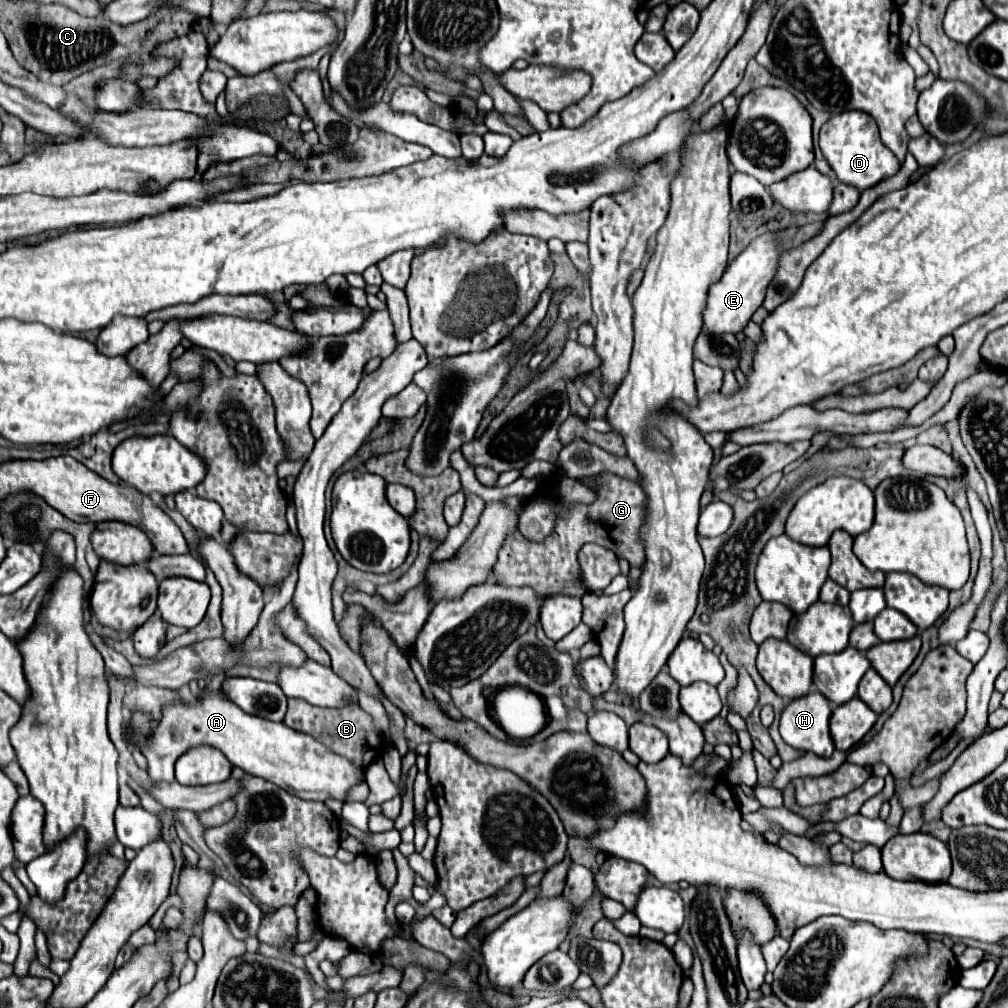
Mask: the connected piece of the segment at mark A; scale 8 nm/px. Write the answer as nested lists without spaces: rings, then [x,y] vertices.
[[[222,690],[204,692],[196,700],[176,700],[164,704],[162,718],[156,722],[154,730],[146,738],[146,744],[142,746],[150,778],[174,782],[176,760],[184,752],[198,746],[212,746],[220,750],[234,766],[246,770],[246,774],[262,776],[302,800],[324,802],[326,798],[338,798],[344,802],[348,788],[352,788],[360,778],[358,770],[346,758],[332,754],[312,736],[300,734],[284,722],[270,722],[266,718],[246,714],[230,702]]]

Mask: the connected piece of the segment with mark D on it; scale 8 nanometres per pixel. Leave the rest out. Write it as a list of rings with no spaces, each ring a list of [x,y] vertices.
[[[842,112],[838,116],[832,116],[820,130],[820,150],[828,164],[832,166],[834,174],[842,184],[854,186],[856,190],[868,190],[870,186],[876,186],[880,180],[894,176],[900,170],[900,162],[894,154],[890,154],[890,148],[884,146],[878,134],[878,126],[874,118],[866,112]]]

